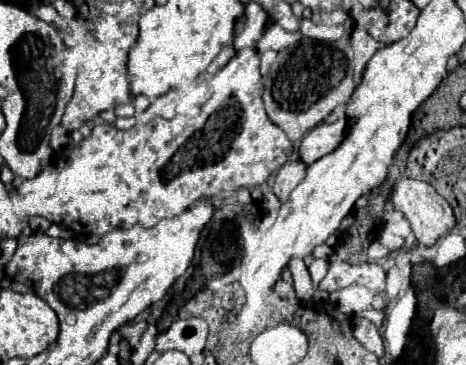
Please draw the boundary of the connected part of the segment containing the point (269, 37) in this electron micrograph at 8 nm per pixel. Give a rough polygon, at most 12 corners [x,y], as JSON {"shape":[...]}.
{"shape":[[273,24],[257,42],[260,55],[267,50],[298,43],[300,31],[290,33]]}

